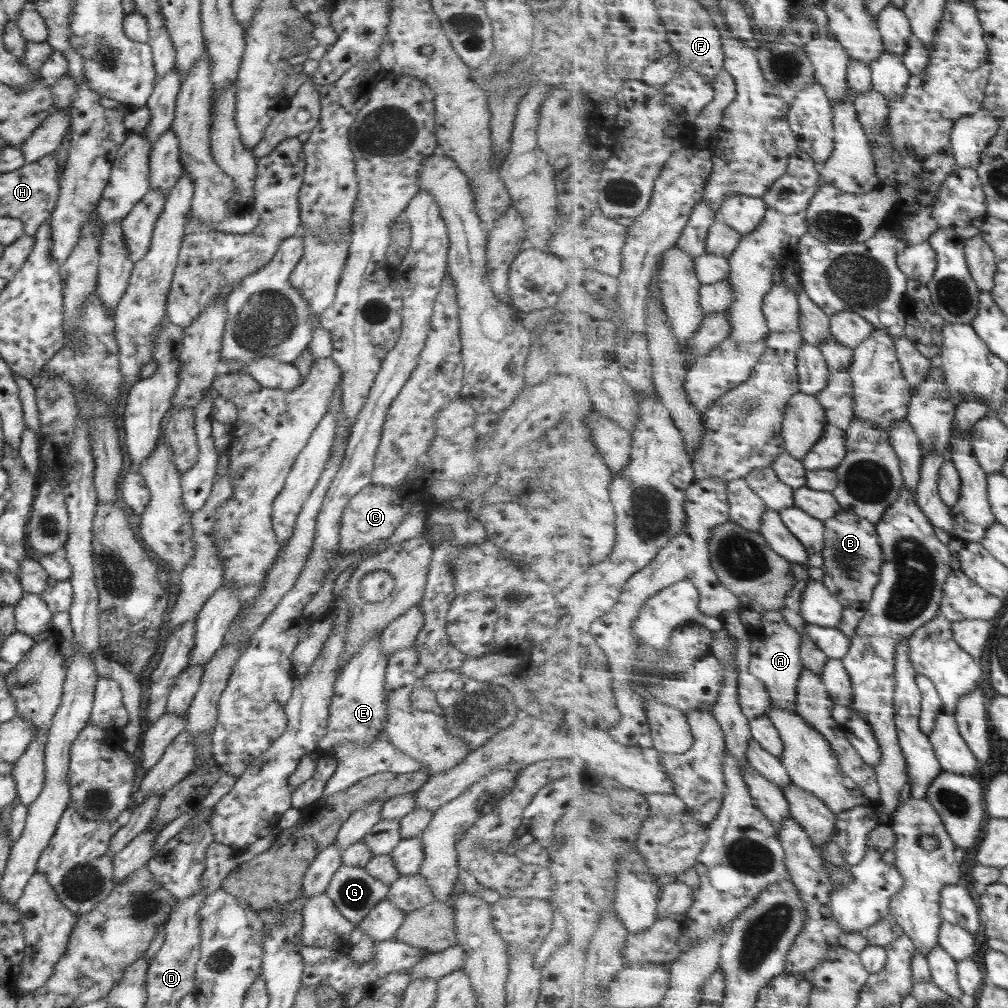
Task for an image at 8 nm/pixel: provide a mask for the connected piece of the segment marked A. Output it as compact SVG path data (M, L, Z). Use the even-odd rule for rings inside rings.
M780 610L763 613L760 628L754 630L756 638L762 638L764 646L756 646L752 652L750 672L767 683L773 704L778 708L797 710L800 679L805 671L802 658L803 636L793 627Z

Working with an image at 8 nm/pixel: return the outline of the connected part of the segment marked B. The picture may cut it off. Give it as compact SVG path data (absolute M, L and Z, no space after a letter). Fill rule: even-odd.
M840 511L839 517L827 522L827 548L823 550L823 555L826 558L823 582L844 604L847 612L839 629L853 641L870 609L876 587L882 581L885 558L877 524L854 511Z

